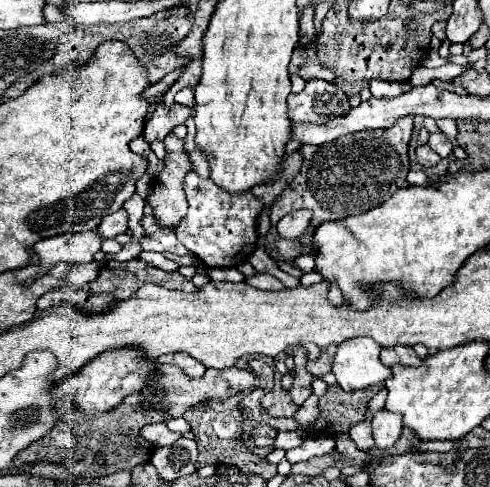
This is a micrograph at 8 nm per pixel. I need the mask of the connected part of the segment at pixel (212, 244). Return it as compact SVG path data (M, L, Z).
M193 171L185 177L189 211L175 227L179 243L195 253L207 267L237 267L249 259L257 247L257 217L263 203L253 193L229 195L209 179L199 179Z

